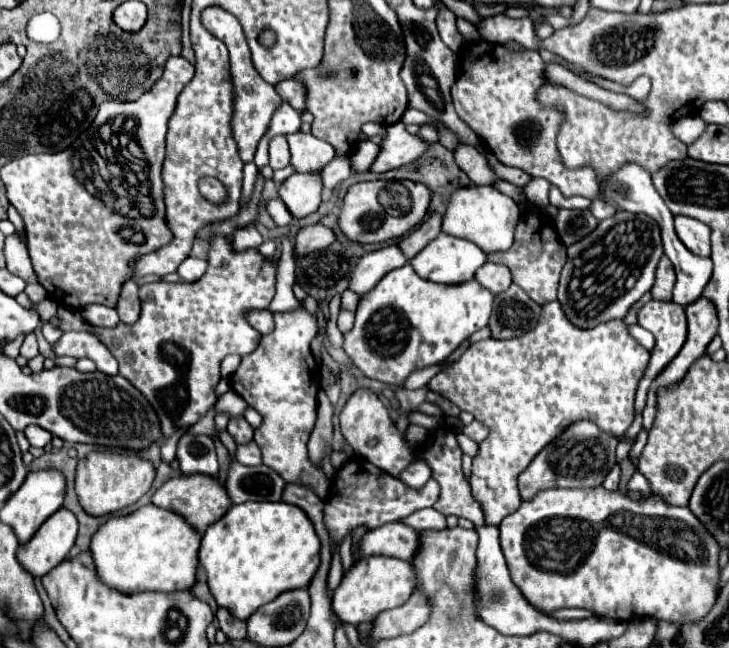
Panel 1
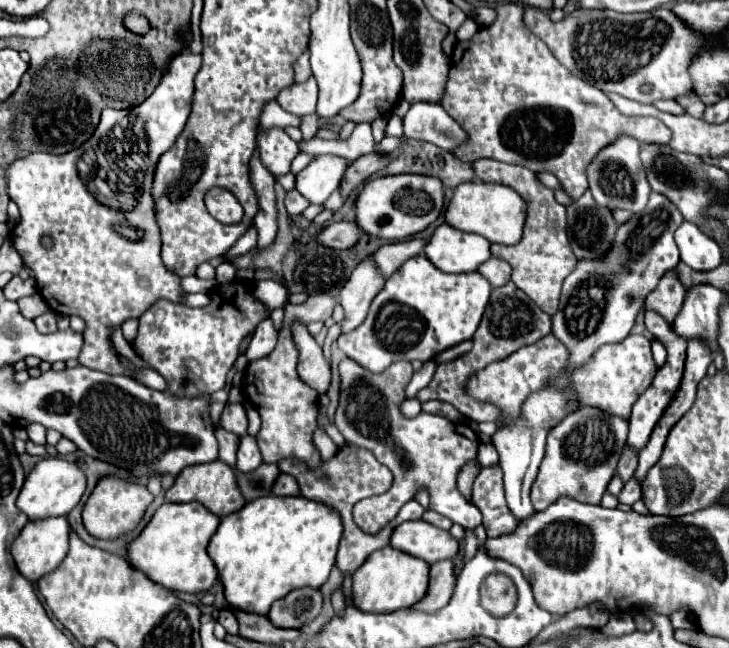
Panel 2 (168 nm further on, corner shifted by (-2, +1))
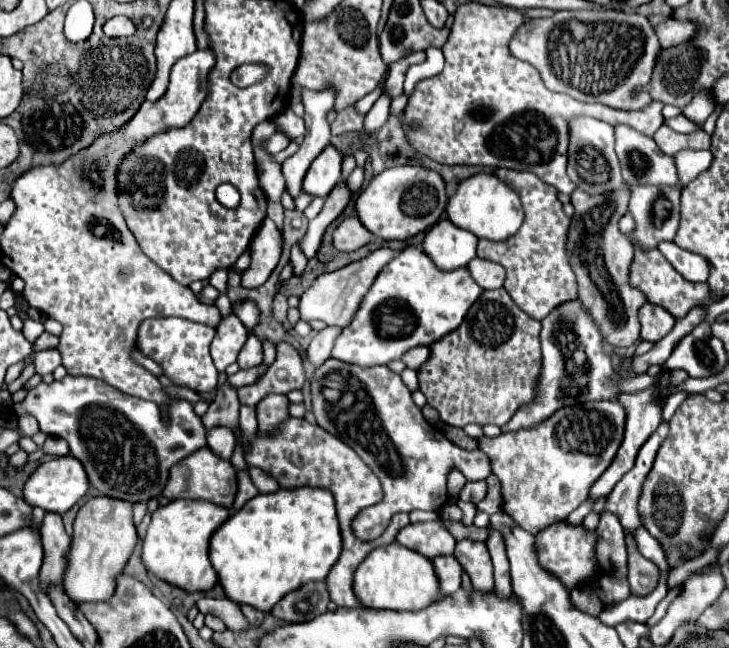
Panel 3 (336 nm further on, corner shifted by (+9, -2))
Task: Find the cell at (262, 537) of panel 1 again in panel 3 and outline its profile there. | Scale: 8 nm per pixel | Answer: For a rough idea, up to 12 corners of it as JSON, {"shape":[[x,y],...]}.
{"shape":[[333,493],[257,495],[211,537],[229,599],[259,611],[341,555]]}

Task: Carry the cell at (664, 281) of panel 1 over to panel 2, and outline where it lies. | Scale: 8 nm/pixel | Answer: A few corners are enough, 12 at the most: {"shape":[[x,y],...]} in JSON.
{"shape":[[676,270],[646,296],[646,310],[656,310],[668,322],[682,306],[684,284]]}

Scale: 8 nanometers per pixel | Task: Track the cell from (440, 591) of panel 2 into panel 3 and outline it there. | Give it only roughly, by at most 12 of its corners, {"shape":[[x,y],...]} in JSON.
{"shape":[[453,555],[433,559],[441,591],[453,595],[461,587],[461,563]]}

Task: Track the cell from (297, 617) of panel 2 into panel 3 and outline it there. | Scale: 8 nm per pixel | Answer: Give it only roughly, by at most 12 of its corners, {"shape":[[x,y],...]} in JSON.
{"shape":[[325,581],[285,595],[273,615],[285,623],[311,621],[327,611]]}

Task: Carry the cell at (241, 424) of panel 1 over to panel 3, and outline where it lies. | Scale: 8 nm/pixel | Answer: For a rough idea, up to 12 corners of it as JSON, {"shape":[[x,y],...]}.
{"shape":[[233,385],[217,389],[201,423],[207,429],[239,423]]}

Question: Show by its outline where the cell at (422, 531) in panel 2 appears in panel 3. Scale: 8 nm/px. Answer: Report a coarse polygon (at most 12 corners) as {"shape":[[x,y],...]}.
{"shape":[[441,519],[409,523],[397,543],[429,559],[453,555]]}

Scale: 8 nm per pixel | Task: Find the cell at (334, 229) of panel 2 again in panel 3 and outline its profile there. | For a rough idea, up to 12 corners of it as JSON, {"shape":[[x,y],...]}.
{"shape":[[355,215],[335,229],[333,245],[339,251],[357,251],[373,235]]}

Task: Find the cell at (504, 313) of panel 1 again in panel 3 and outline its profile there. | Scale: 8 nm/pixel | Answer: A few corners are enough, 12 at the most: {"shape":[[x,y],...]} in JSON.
{"shape":[[501,287],[429,345],[419,391],[453,427],[533,401],[541,323]]}

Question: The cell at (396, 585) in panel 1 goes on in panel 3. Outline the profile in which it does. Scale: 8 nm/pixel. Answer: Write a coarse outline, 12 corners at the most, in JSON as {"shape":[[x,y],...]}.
{"shape":[[399,543],[355,573],[371,609],[417,611],[445,597],[429,557]]}

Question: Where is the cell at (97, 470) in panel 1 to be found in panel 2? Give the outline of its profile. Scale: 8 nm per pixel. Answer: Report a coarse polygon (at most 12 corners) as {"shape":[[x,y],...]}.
{"shape":[[102,476],[84,504],[94,538],[140,522],[154,496],[142,484]]}

